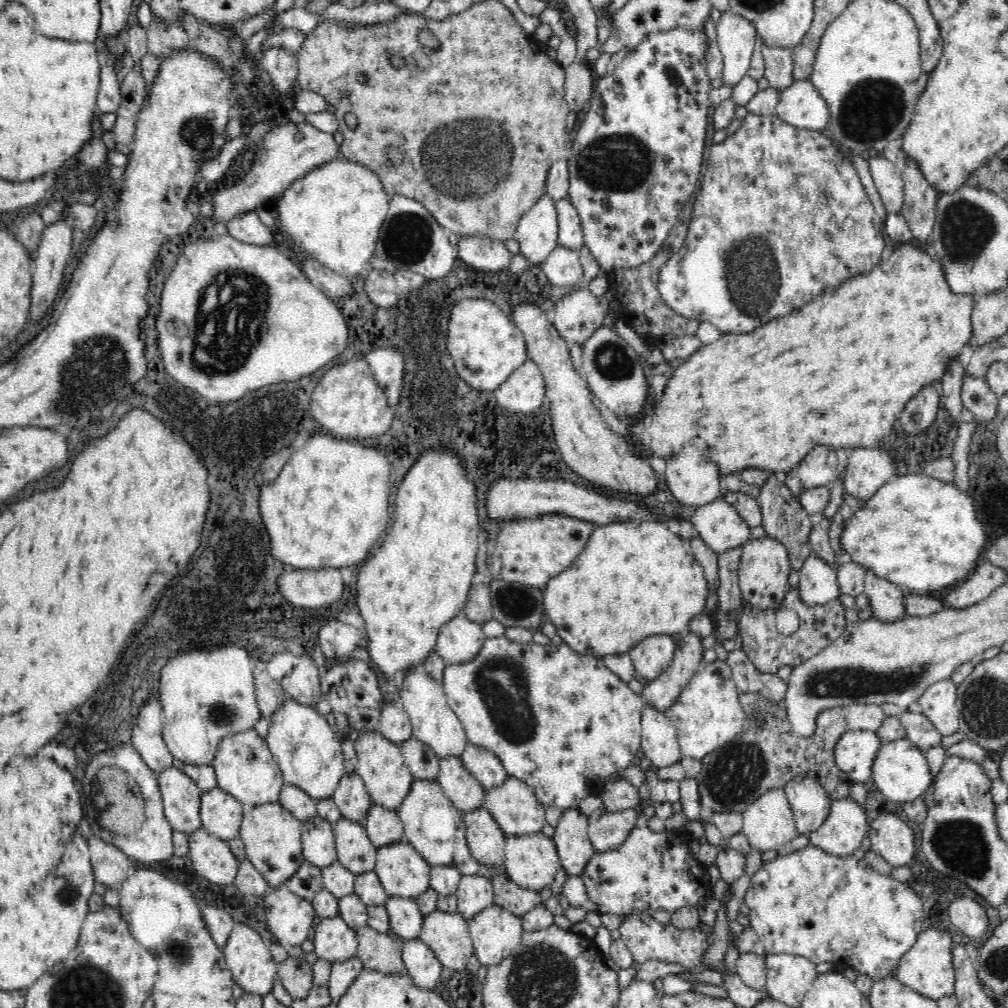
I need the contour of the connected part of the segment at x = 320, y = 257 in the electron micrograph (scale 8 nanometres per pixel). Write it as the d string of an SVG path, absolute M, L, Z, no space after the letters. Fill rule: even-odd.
M340 157L317 166L281 192L271 204L276 218L274 231L340 276L346 278L362 276L364 268L374 255L378 234L388 214L390 200L391 197L375 172L360 162Z

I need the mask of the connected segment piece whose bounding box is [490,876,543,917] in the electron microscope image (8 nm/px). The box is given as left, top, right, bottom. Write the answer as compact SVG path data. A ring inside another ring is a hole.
M507 876L490 880L494 892L494 904L508 909L516 916L522 917L526 912L543 904L539 892L523 890Z

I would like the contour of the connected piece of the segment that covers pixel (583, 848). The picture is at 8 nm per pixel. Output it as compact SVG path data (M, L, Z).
M578 808L564 809L553 842L569 876L582 876L586 864L596 852L590 843L588 828L588 818Z

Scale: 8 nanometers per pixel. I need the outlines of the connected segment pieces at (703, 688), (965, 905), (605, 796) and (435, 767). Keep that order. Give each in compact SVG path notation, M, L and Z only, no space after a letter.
M719 659L701 663L665 714L676 727L681 756L698 760L736 738L742 732L746 717L731 668L726 661Z
M972 898L954 900L950 904L950 919L955 931L958 930L976 941L980 941L983 936L986 936L990 924L984 907Z
M625 779L605 782L601 799L606 812L618 812L634 809L639 802L639 792Z
M413 736L397 744L414 779L433 781L439 773L439 759L428 745Z

